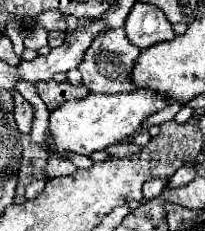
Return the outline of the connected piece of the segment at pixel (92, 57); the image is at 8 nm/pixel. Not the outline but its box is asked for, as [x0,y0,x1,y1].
[78,28,140,94]

